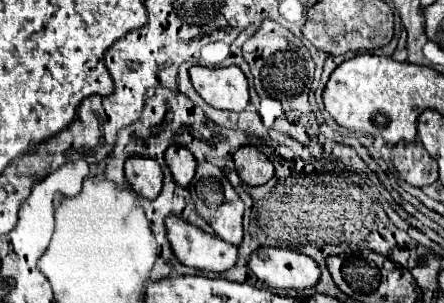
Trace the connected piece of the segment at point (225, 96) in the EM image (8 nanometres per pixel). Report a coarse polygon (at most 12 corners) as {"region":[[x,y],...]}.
{"region":[[237,65],[189,69],[217,109],[243,111],[249,83]]}

